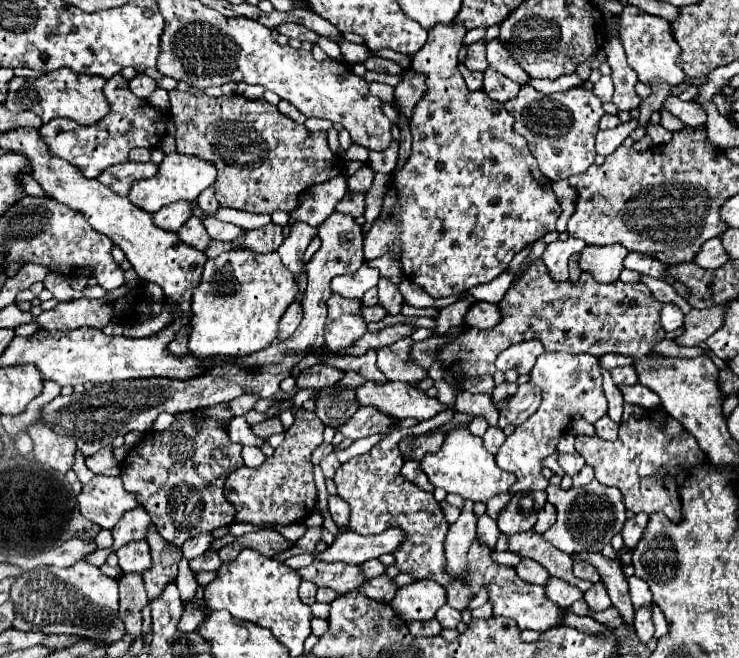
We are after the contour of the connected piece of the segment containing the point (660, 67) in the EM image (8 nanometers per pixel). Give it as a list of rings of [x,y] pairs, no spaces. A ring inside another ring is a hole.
[[[626,5],[620,15],[620,41],[628,57],[628,65],[638,73],[638,81],[664,81],[668,85],[682,85],[686,79],[684,69],[678,65],[682,49],[672,35],[672,25],[656,15],[640,11],[636,5]]]

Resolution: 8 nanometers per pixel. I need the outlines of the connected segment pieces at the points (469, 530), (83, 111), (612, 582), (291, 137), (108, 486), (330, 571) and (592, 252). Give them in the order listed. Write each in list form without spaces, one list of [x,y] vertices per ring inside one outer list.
[[[464,501],[462,513],[454,525],[450,525],[448,539],[446,539],[446,559],[450,573],[464,573],[466,565],[466,551],[472,539],[476,537],[476,521],[472,501]]]
[[[58,69],[52,73],[46,73],[38,79],[30,77],[14,77],[8,83],[8,97],[4,101],[4,107],[10,113],[22,113],[32,111],[36,113],[44,123],[56,119],[56,117],[68,117],[80,125],[94,125],[102,117],[110,113],[110,103],[106,101],[102,87],[106,79],[98,75],[78,75],[70,69]]]
[[[586,551],[572,553],[570,557],[572,557],[572,561],[588,561],[598,569],[602,583],[612,599],[612,605],[620,611],[620,615],[624,617],[624,623],[632,623],[634,607],[632,607],[630,595],[628,595],[628,579],[622,571],[620,561],[608,559],[602,553],[586,553]]]
[[[170,91],[170,113],[176,125],[176,151],[184,155],[196,155],[200,159],[212,161],[218,169],[214,181],[216,199],[222,207],[242,209],[250,213],[274,213],[292,211],[296,207],[298,195],[316,185],[324,183],[336,175],[344,173],[344,161],[328,149],[326,133],[312,133],[304,125],[294,123],[290,117],[282,115],[276,105],[266,99],[246,99],[242,95],[232,97],[192,97],[184,91]]]
[[[94,475],[76,496],[76,504],[88,521],[112,529],[122,513],[134,509],[138,501],[122,487],[120,477]]]
[[[314,561],[312,565],[296,571],[304,581],[312,581],[318,587],[330,587],[338,595],[348,591],[356,591],[364,583],[364,575],[360,567],[346,563],[322,563]]]
[[[586,245],[580,253],[580,269],[590,273],[598,283],[614,283],[618,281],[628,249],[624,245],[604,245],[592,247]]]

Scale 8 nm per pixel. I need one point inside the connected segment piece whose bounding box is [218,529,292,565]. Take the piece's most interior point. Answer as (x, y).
(268, 542)

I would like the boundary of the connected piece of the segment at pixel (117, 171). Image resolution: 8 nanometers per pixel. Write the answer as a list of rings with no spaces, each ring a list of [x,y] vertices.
[[[122,163],[122,165],[112,165],[108,167],[104,173],[100,173],[100,177],[96,177],[100,183],[104,183],[106,187],[110,187],[116,195],[128,197],[130,187],[136,179],[150,179],[154,177],[154,173],[158,171],[158,165],[154,163]]]

